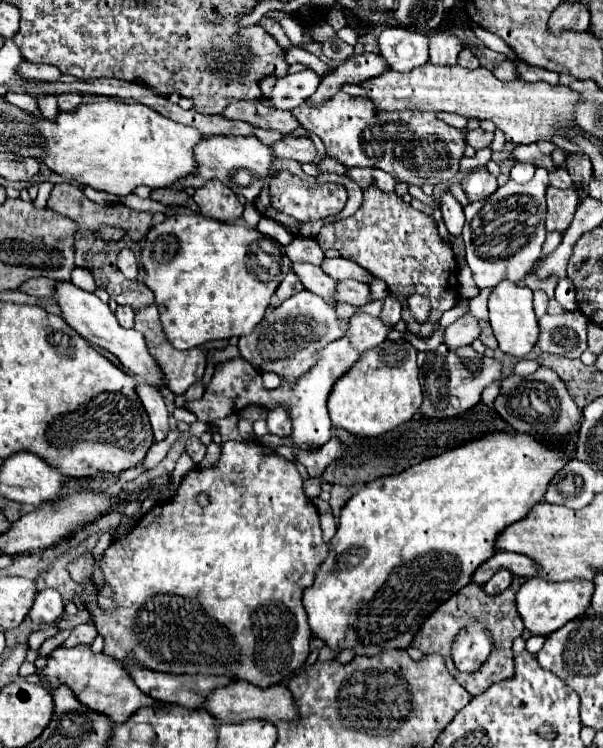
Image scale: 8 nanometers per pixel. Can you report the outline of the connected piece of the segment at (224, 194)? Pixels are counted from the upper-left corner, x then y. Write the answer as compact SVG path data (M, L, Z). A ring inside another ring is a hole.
M208 180L202 188L198 188L194 194L194 202L198 204L204 216L210 216L222 222L240 218L244 210L236 194L228 190L224 184L220 184L220 180Z

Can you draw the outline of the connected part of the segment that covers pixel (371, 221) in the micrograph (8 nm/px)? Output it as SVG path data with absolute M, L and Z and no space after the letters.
M366 188L364 190L364 202L356 210L354 216L328 222L322 226L320 234L316 236L316 242L322 250L336 248L344 258L360 264L368 272L372 272L376 278L386 280L390 286L390 292L394 292L400 298L420 294L430 300L430 316L426 322L416 322L406 300L402 306L402 318L408 324L408 330L412 334L428 336L432 332L432 326L440 316L454 308L454 298L458 294L458 264L454 260L454 252L448 244L444 244L438 236L436 224L432 222L432 216L414 210L410 204L406 204L396 192L386 194L378 188Z

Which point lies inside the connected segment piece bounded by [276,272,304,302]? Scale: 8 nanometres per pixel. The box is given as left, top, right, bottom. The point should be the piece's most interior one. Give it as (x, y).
(291, 284)

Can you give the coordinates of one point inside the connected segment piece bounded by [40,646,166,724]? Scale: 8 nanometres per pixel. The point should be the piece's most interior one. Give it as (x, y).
(98, 681)

